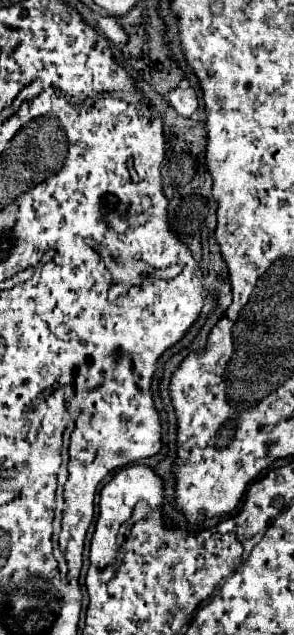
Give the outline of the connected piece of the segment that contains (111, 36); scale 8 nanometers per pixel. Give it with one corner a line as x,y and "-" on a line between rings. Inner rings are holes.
101,17
99,19
99,31
113,43
121,43
125,45
129,41
125,27
121,25
121,21
117,17

